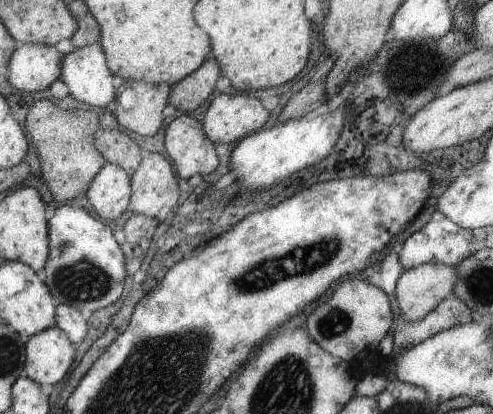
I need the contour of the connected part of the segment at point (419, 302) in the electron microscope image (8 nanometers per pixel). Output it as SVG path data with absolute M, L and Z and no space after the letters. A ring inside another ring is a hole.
M425 264L413 270L404 270L396 284L396 300L401 310L401 319L407 318L409 322L421 322L447 298L455 293L457 286L457 268L443 266L443 264Z

